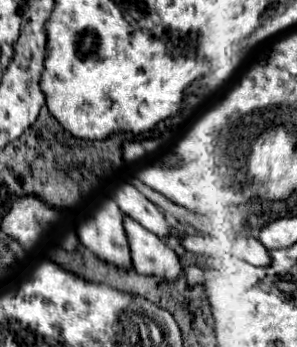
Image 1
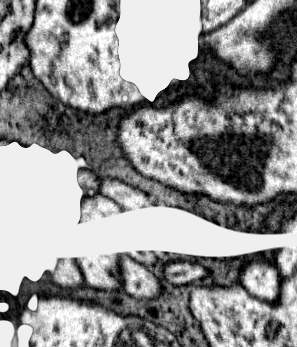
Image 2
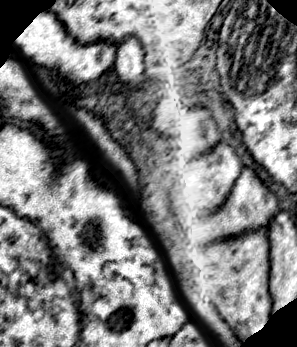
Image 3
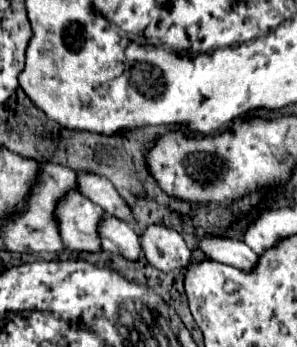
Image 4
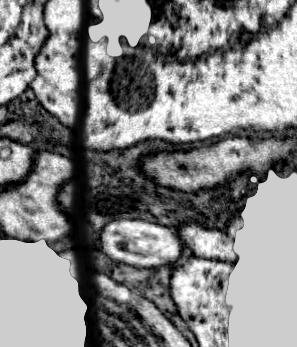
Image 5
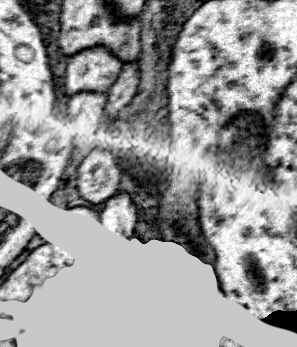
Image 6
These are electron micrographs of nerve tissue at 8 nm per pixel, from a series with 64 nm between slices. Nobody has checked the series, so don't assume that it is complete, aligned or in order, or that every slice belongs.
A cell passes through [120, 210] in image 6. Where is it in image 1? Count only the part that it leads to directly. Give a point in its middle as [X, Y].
[249, 249]

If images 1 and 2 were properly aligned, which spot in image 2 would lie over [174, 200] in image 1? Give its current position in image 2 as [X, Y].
[177, 194]

